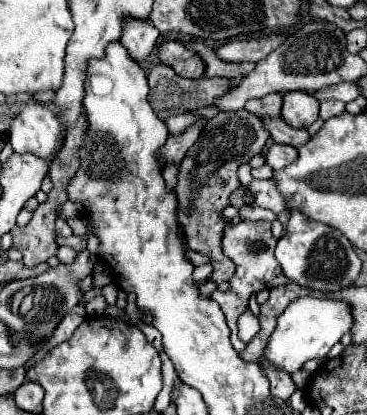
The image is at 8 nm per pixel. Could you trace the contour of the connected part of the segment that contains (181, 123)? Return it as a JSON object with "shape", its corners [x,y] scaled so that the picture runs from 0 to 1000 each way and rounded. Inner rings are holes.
{"shape":[[[510,267],[510,272],[488,272],[488,277],[455,282],[455,287],[450,287],[450,301],[455,301],[455,311],[460,311],[460,325],[488,325],[488,320],[499,320],[510,306],[520,306],[526,296],[553,292],[553,287],[559,287],[553,277],[531,277],[531,272],[520,272],[520,267]]]}

